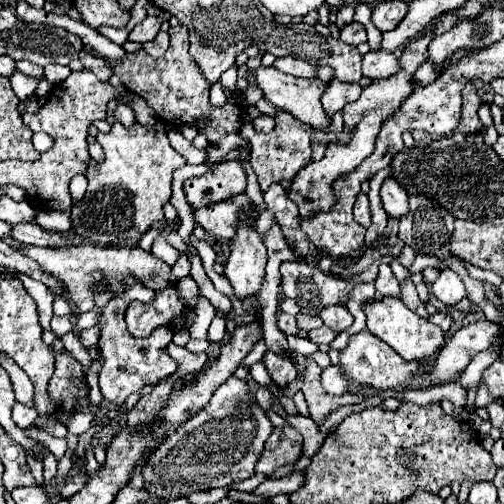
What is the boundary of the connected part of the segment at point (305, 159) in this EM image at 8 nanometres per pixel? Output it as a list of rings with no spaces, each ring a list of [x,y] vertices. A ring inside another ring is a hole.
[[[279,112],[277,114],[277,128],[269,134],[263,134],[263,132],[255,132],[253,124],[249,120],[243,120],[241,134],[251,144],[251,166],[259,178],[259,186],[271,186],[271,184],[279,184],[283,180],[291,182],[295,178],[295,174],[309,164],[311,154],[313,154],[313,150],[311,150],[313,130],[307,128],[307,124],[303,124],[303,122],[299,122],[299,126],[291,128],[295,122],[299,122],[299,120],[291,118],[291,114]]]

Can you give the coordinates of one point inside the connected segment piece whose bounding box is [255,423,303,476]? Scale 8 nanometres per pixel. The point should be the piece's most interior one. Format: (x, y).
(284, 446)

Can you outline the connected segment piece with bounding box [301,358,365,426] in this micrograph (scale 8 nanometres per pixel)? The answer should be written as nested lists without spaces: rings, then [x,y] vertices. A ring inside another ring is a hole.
[[[307,358],[307,370],[305,370],[303,378],[305,378],[305,384],[303,384],[301,392],[305,394],[305,400],[309,404],[311,420],[317,422],[317,426],[321,426],[325,422],[325,418],[339,406],[357,404],[357,402],[365,400],[363,396],[355,396],[355,394],[343,394],[343,396],[325,394],[317,382],[317,364],[311,358]]]

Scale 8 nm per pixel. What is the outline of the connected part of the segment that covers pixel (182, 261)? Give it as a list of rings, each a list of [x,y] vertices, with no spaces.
[[[179,254],[176,264],[173,266],[172,271],[178,279],[182,279],[190,275],[190,262],[184,254]]]

